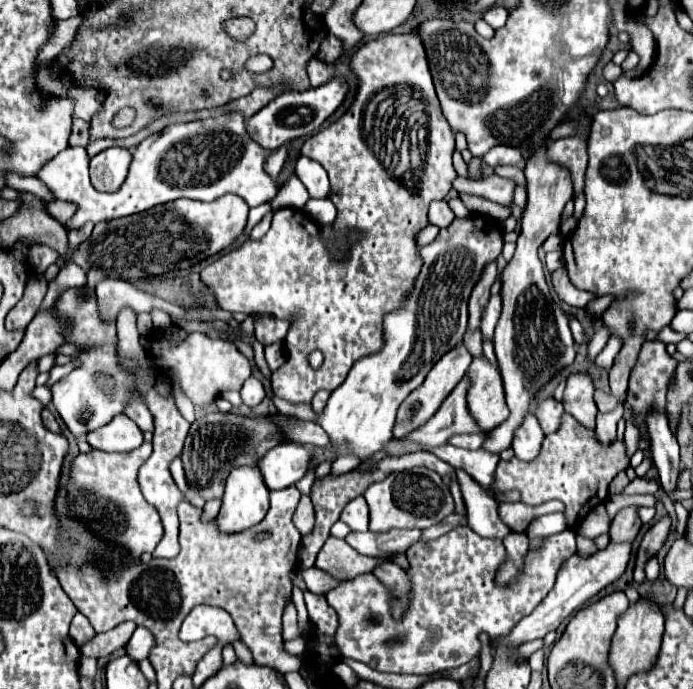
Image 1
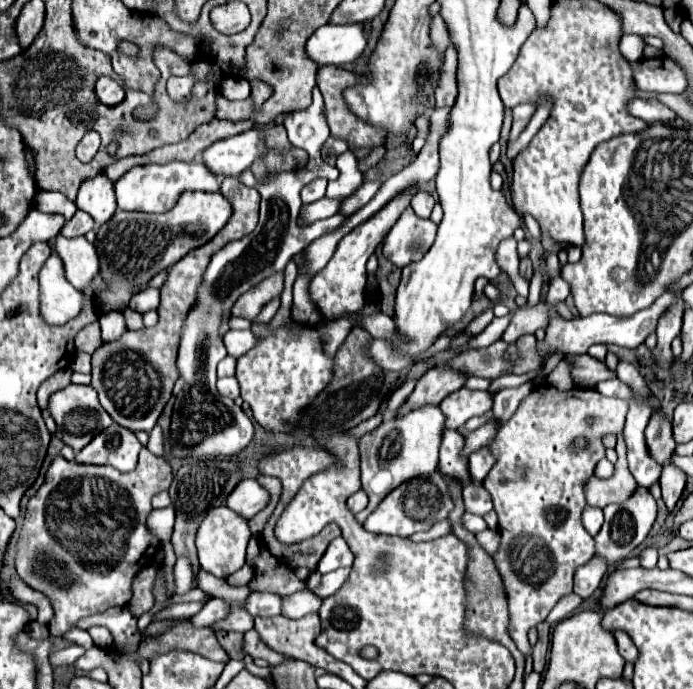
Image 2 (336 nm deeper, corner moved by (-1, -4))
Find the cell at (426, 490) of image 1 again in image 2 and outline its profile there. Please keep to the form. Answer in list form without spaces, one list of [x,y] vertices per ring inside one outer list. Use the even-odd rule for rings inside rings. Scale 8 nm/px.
[[[434,473],[430,477],[416,477],[400,487],[396,487],[392,493],[388,493],[382,503],[368,515],[364,521],[364,529],[372,533],[382,533],[382,535],[402,535],[410,537],[418,531],[428,531],[436,521],[442,521],[448,517],[448,513],[454,509],[452,497],[448,493],[446,479],[442,475]]]

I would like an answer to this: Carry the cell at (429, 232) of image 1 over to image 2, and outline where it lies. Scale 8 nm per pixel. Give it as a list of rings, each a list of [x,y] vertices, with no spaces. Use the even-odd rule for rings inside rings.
[[[408,207],[382,243],[382,255],[396,267],[406,267],[424,257],[436,237],[436,225],[430,219],[414,215]]]

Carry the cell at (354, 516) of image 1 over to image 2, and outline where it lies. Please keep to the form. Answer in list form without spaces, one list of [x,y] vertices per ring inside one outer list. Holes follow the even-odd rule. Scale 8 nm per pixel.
[[[360,489],[360,491],[356,491],[354,495],[350,495],[350,499],[348,499],[348,509],[356,515],[356,513],[360,513],[362,509],[366,509],[366,505],[368,505],[368,495]]]

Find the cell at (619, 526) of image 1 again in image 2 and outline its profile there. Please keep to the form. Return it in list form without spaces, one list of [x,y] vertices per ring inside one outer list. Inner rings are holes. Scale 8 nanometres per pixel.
[[[660,409],[652,411],[652,417],[650,417],[648,427],[646,427],[646,441],[648,441],[650,455],[660,465],[664,465],[664,461],[668,461],[676,449],[676,441],[672,439],[670,421]]]

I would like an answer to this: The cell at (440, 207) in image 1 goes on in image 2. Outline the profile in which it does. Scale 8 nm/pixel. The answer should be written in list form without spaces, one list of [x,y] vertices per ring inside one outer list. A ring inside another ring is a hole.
[[[418,191],[416,195],[414,195],[414,199],[412,199],[412,209],[414,209],[414,213],[418,215],[418,217],[430,217],[430,213],[432,213],[432,209],[434,209],[434,197],[430,195],[430,193],[424,193],[424,191]]]

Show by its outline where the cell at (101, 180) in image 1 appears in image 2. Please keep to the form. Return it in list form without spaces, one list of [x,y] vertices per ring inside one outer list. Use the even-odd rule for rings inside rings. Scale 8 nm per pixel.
[[[96,175],[94,179],[88,179],[80,185],[78,197],[76,197],[78,209],[86,211],[96,227],[106,223],[114,211],[116,211],[116,195],[114,195],[114,185],[106,175]]]

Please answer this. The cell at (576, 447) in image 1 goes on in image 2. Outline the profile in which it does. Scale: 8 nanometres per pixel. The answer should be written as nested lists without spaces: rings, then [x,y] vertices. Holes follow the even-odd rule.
[[[534,387],[530,395],[520,401],[514,417],[498,429],[496,439],[488,445],[494,455],[494,467],[482,481],[494,501],[494,511],[498,513],[500,547],[494,553],[494,563],[504,581],[508,611],[510,611],[510,637],[516,647],[526,655],[532,647],[528,643],[530,627],[542,623],[560,597],[572,593],[572,577],[578,565],[584,565],[594,555],[594,539],[584,529],[580,515],[586,507],[584,481],[594,473],[594,467],[604,459],[602,435],[620,433],[624,429],[624,419],[628,413],[628,403],[622,399],[610,399],[596,389],[570,389],[558,391],[556,387]],[[576,437],[586,437],[590,445],[582,451],[572,451],[572,441]]]

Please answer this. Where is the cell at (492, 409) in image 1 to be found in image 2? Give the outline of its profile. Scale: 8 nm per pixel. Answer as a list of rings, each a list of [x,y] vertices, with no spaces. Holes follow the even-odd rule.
[[[462,387],[444,399],[440,403],[440,409],[446,417],[444,427],[458,429],[470,417],[478,417],[478,415],[492,411],[492,397],[484,391],[470,391]]]

